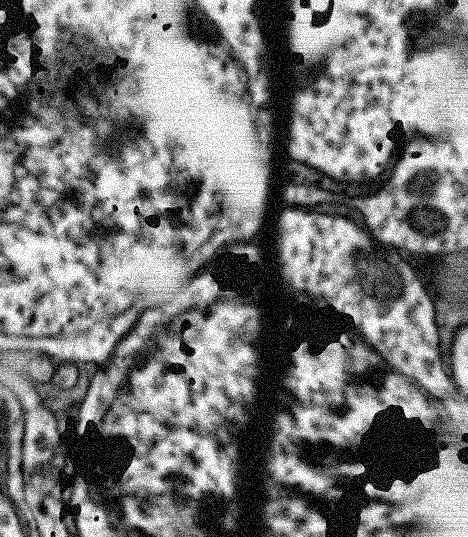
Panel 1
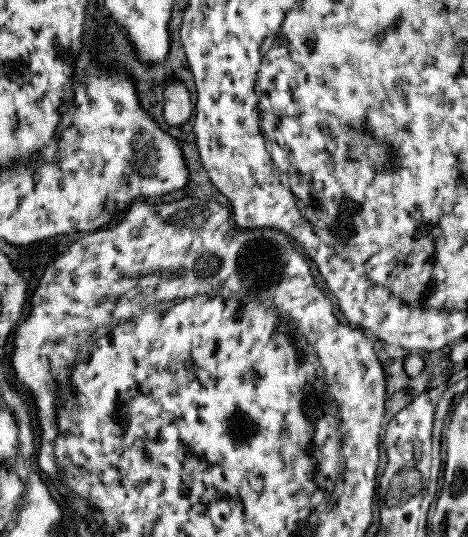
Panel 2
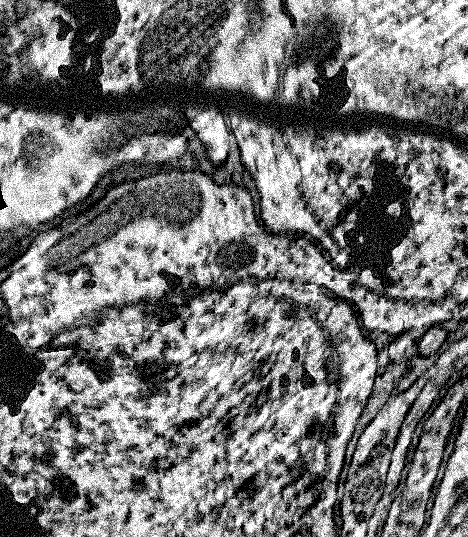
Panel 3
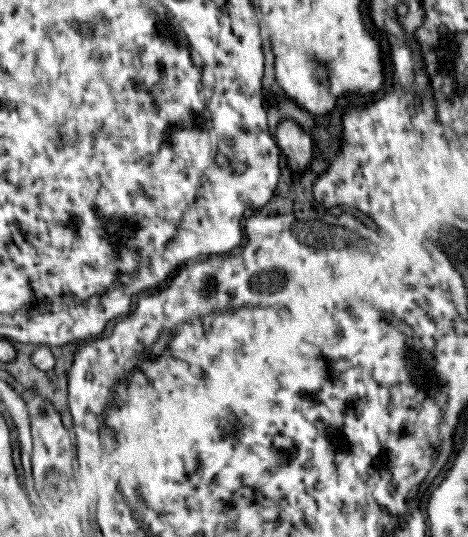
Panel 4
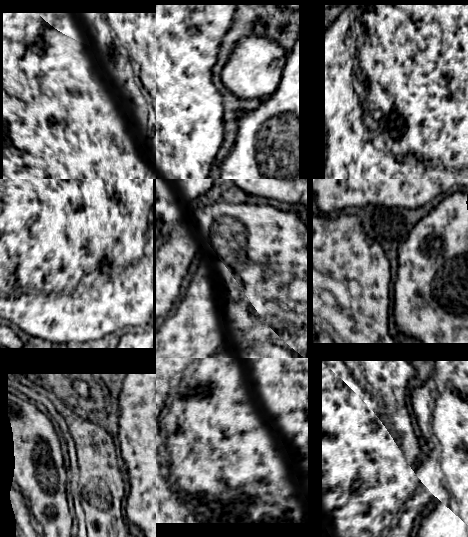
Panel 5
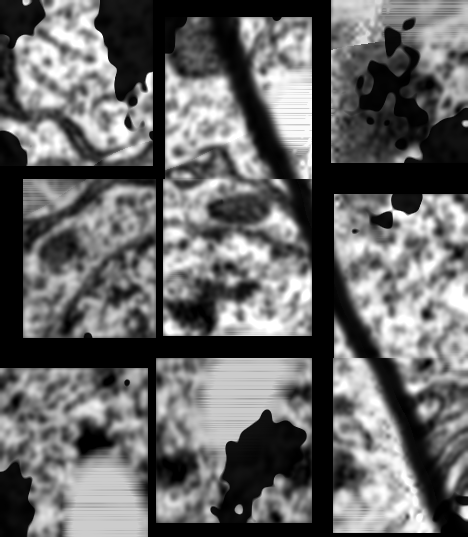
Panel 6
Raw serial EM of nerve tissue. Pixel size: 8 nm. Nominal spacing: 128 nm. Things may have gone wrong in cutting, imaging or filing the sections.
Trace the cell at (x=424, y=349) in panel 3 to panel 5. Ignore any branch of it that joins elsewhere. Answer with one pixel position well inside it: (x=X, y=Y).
(x=6, y=338)

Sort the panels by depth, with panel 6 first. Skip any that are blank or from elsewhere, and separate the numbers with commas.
6, 1, 3, 4, 2, 5

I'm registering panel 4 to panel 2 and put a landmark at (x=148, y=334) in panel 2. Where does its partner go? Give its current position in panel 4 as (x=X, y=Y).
(x=330, y=331)

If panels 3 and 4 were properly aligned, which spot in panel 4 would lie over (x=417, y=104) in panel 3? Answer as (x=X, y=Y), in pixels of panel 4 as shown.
(x=58, y=73)

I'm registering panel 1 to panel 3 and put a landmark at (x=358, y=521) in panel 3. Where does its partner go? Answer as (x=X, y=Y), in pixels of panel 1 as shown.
(x=52, y=517)

